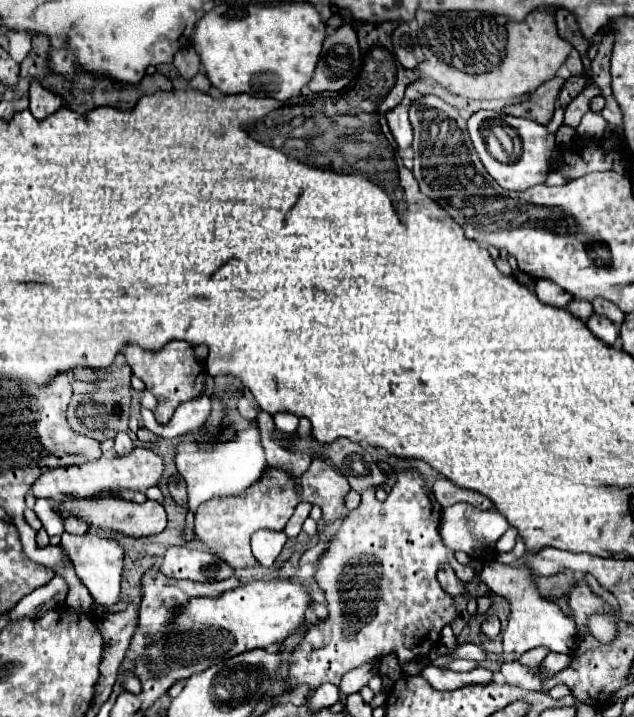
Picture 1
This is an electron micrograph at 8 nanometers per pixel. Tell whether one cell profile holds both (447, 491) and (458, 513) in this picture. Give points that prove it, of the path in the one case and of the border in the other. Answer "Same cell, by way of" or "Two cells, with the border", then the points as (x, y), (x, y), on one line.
Two cells, with the border (442, 509), (452, 506), (457, 502), (468, 502), (469, 504), (475, 505), (475, 508), (480, 508), (481, 510), (488, 510), (493, 508)

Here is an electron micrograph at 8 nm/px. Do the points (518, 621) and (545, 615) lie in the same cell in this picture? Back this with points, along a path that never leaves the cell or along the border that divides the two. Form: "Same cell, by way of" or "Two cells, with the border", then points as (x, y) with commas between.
Same cell, by way of (532, 621)

